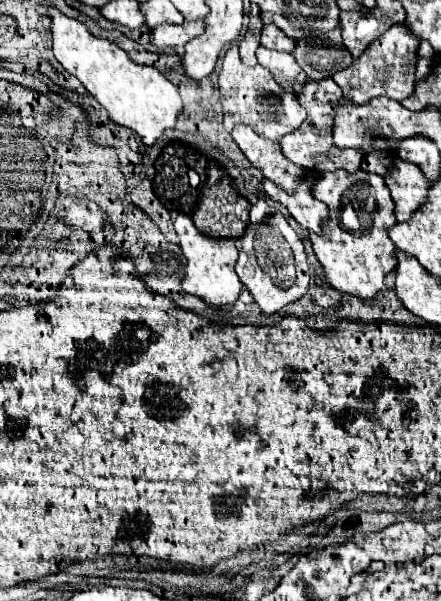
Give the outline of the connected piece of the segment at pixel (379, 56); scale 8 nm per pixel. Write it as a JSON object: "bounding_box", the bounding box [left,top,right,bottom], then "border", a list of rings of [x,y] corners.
{"bounding_box":[331,25,419,103],"border":[[[407,25],[391,27],[387,33],[377,37],[377,41],[373,41],[359,59],[353,59],[353,63],[347,69],[337,71],[337,75],[333,75],[331,79],[341,87],[343,97],[353,99],[355,103],[365,103],[365,99],[379,97],[379,95],[391,97],[395,101],[403,101],[415,89],[417,45],[419,41],[409,31]]]}

